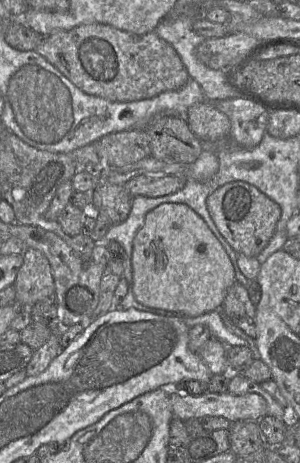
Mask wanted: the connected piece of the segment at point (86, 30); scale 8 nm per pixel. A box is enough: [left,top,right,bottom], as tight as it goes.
[35,24,190,102]

